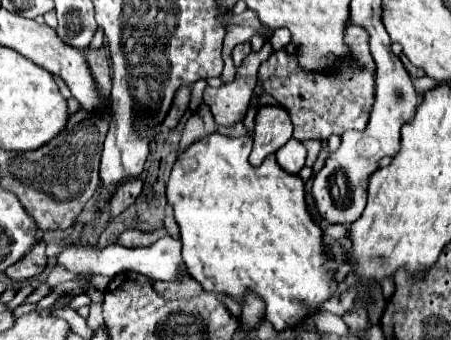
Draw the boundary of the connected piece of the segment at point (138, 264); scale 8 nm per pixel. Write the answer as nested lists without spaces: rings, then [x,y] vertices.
[[[161,237],[149,247],[137,247],[129,249],[123,245],[109,245],[103,251],[93,251],[93,249],[67,249],[57,257],[59,265],[65,265],[69,271],[83,275],[105,275],[105,277],[115,277],[119,271],[137,271],[141,275],[151,277],[153,281],[171,281],[179,277],[179,265],[181,265],[181,239],[175,237]]]

